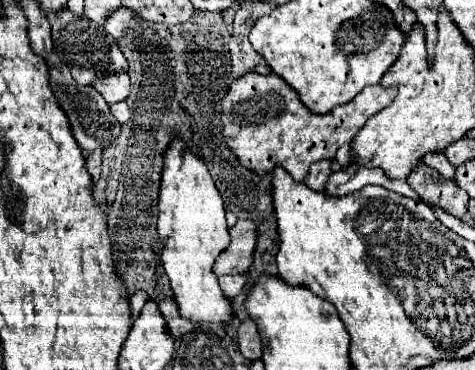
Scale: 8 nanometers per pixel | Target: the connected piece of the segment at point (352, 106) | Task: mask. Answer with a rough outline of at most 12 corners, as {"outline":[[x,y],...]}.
{"outline":[[250,72],[222,100],[246,168],[304,182],[396,86],[366,86],[328,114],[280,76]]}

